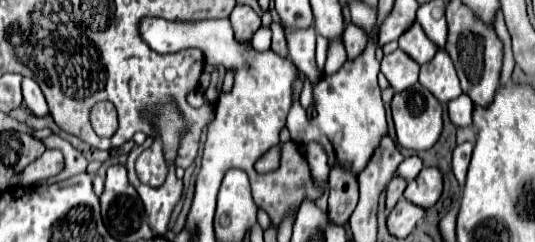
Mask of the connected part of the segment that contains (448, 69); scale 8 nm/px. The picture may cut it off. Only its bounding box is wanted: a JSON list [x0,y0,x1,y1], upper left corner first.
[420,50,462,104]

